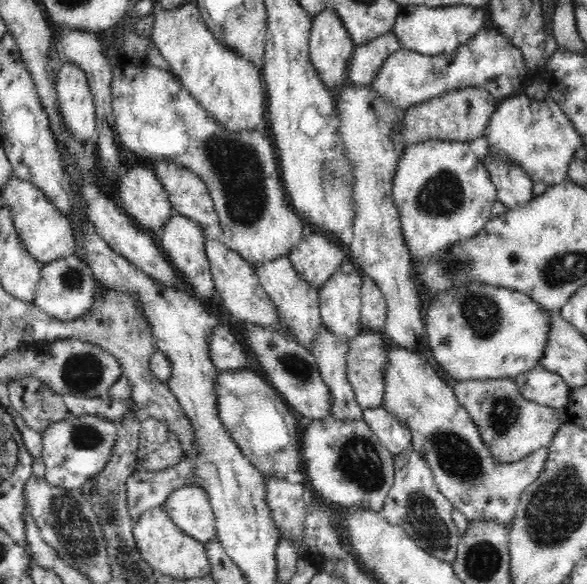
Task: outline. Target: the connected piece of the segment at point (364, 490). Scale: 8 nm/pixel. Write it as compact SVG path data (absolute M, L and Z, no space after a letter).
M332 415L325 419L313 419L312 423L302 428L303 474L307 474L307 485L312 495L326 503L338 507L356 507L381 512L385 496L392 488L394 480L393 458L395 457L372 432L372 429L360 420L338 420Z

